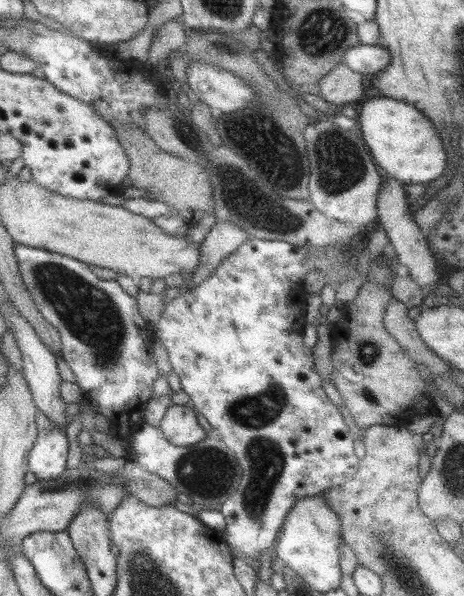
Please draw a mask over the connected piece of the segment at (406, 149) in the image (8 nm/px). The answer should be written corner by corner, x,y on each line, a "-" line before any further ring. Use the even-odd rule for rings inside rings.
375,96
363,103
360,115
357,116
360,121
360,136
367,144
382,175
396,177
396,180
404,185
428,185
443,175
447,152
442,145
438,129
419,109
392,97

